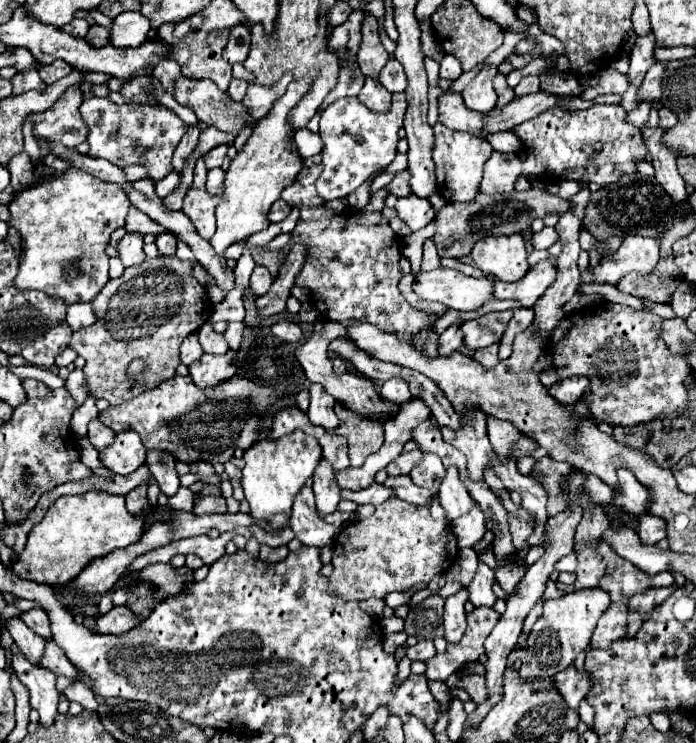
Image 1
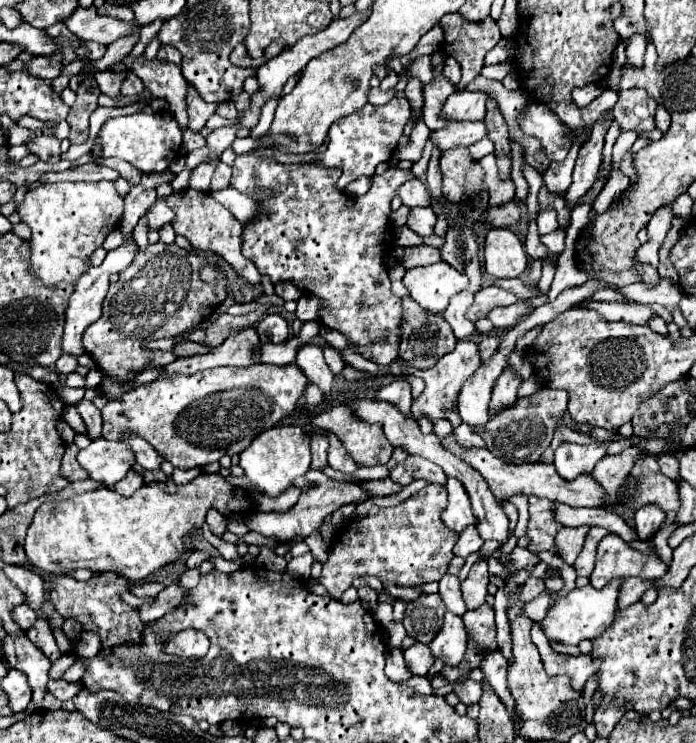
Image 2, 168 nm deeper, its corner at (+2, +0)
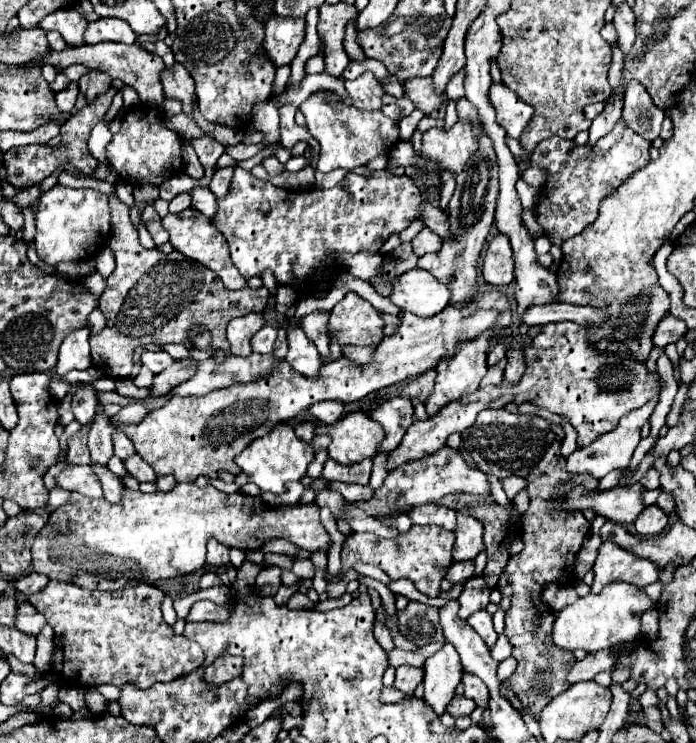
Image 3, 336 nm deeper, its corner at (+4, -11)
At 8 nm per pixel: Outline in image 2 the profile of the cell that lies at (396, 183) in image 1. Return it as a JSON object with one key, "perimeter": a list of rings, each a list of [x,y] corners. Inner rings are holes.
{"perimeter":[[[418,178],[406,182],[400,186],[398,196],[402,198],[402,204],[408,208],[416,208],[416,206],[432,206],[434,200],[426,188],[426,184]]]}

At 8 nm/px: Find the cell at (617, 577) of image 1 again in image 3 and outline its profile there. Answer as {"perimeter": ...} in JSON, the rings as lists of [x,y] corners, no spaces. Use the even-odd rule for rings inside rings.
{"perimeter":[[[604,541],[598,549],[598,557],[594,561],[594,583],[592,583],[592,593],[600,593],[604,585],[614,583],[614,581],[624,581],[632,583],[640,589],[644,589],[650,583],[658,581],[660,567],[652,563],[650,559],[640,559],[622,547],[616,547],[616,543]]]}

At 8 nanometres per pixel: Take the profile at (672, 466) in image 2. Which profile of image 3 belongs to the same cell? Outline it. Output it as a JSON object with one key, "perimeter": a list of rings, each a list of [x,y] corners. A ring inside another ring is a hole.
{"perimeter":[[[656,469],[648,471],[648,475],[644,475],[644,479],[640,479],[640,485],[644,485],[646,489],[660,489],[660,471],[656,471]]]}

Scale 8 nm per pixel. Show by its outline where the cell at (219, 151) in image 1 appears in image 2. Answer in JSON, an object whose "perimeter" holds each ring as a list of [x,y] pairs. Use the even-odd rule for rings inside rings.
{"perimeter":[[[214,160],[210,164],[198,164],[194,168],[194,172],[190,174],[190,184],[188,186],[194,188],[194,190],[200,190],[200,192],[208,192],[210,190],[210,178],[212,178],[212,172],[214,172],[216,164],[218,164],[218,160]]]}

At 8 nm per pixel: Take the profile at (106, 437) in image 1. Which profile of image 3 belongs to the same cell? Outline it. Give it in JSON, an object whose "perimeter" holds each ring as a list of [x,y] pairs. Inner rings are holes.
{"perimeter":[[[92,387],[78,389],[72,395],[72,411],[74,411],[74,417],[80,425],[90,425],[92,423],[96,405],[98,405],[98,399],[96,399],[96,391]]]}

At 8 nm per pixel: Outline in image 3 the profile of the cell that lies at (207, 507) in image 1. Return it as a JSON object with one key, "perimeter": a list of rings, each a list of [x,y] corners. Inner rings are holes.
{"perimeter":[[[214,537],[208,539],[208,565],[212,567],[224,567],[228,565],[230,559],[228,559],[228,547],[222,545],[220,541],[216,541]]]}

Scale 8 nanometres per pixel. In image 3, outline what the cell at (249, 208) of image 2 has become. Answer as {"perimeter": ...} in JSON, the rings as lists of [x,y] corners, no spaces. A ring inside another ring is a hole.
{"perimeter":[[[200,187],[192,189],[190,193],[192,193],[192,199],[194,199],[192,207],[196,207],[198,211],[202,211],[204,215],[208,215],[212,219],[216,215],[216,211],[218,211],[218,197],[212,195],[212,191],[200,189]]]}

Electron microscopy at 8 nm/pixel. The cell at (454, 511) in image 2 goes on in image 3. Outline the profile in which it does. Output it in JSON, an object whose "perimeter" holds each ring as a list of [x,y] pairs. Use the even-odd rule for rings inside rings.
{"perimeter":[[[456,511],[456,543],[452,549],[452,559],[454,561],[476,559],[480,551],[484,551],[482,523],[470,515]]]}

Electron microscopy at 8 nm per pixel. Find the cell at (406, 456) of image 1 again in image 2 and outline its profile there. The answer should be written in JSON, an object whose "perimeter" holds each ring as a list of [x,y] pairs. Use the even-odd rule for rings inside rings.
{"perimeter":[[[412,454],[390,472],[390,478],[400,486],[408,486],[412,480],[426,480],[428,484],[444,486],[448,480],[442,468],[438,468],[434,462]]]}

